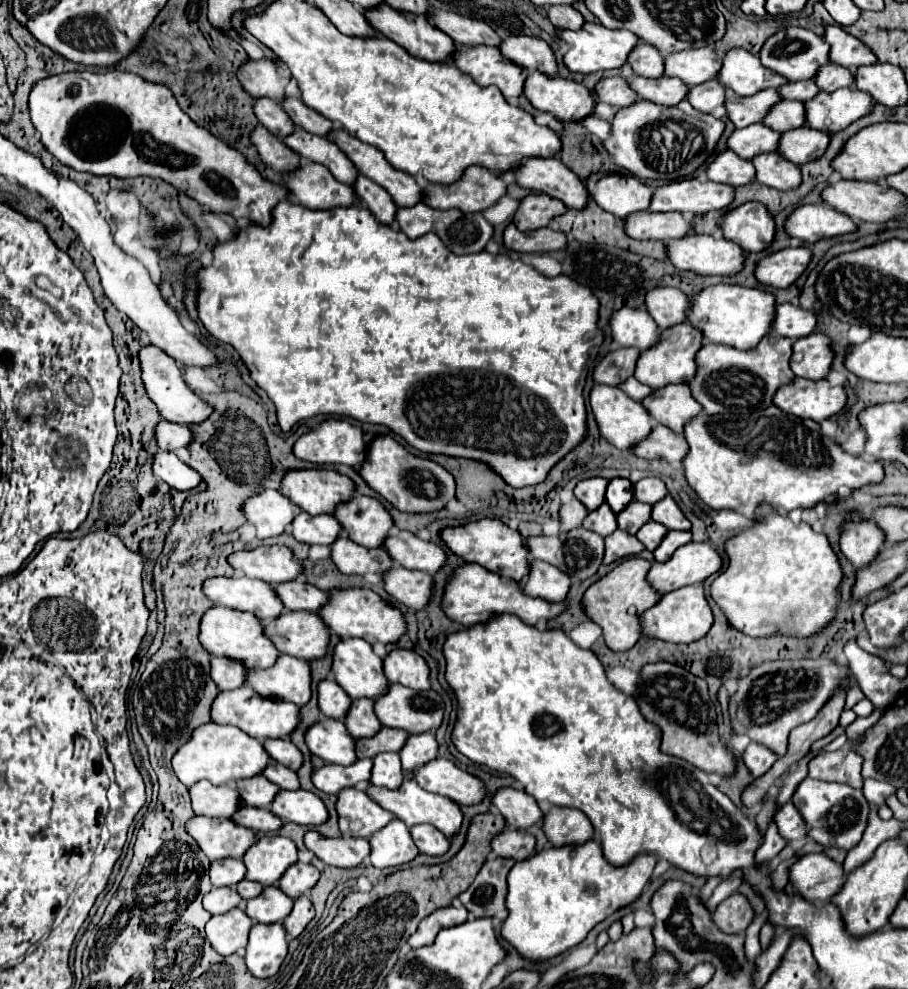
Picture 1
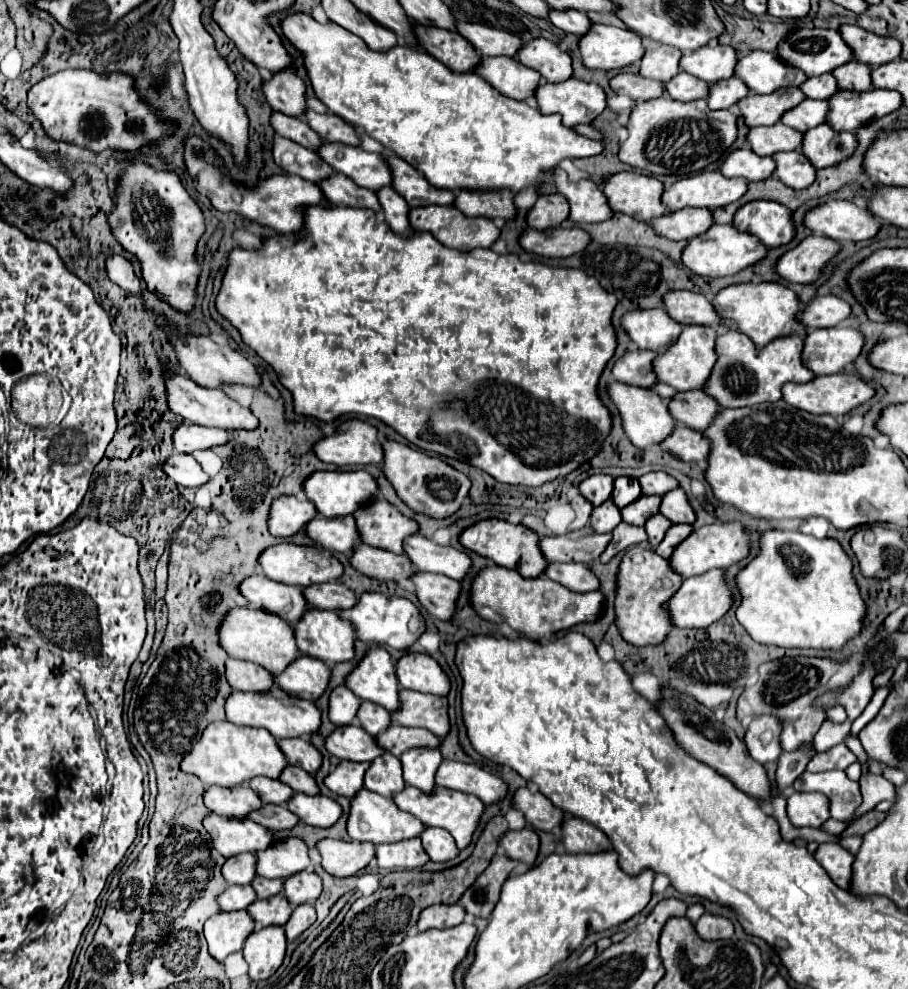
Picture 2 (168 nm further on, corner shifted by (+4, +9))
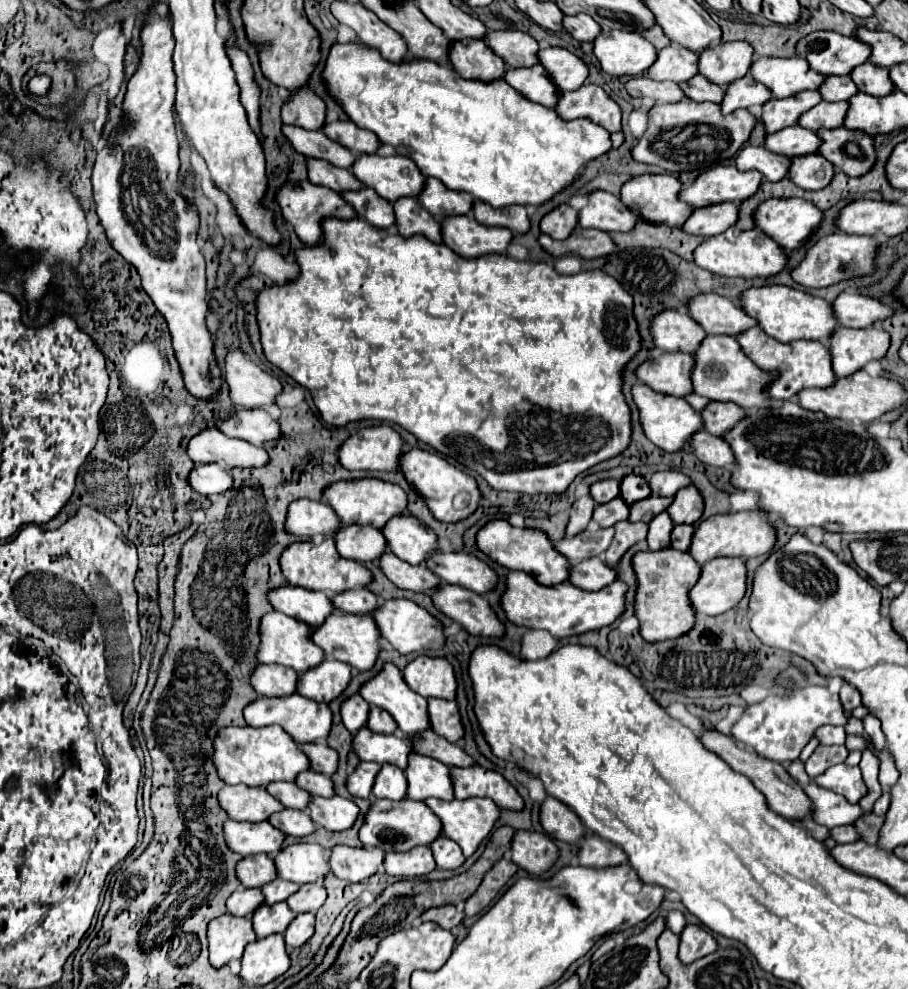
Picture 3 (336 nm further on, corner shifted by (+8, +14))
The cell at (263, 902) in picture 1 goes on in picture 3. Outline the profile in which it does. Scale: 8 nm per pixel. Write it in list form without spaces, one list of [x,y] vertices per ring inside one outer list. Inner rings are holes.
[[[280,902],[274,906],[262,904],[262,908],[258,908],[252,916],[256,938],[266,938],[270,934],[284,934],[284,930],[290,926],[294,916],[296,914],[290,912],[286,902]]]

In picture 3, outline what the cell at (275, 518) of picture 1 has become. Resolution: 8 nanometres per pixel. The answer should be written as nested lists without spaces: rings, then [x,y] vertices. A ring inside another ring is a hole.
[[[296,500],[288,508],[288,520],[286,530],[296,536],[308,536],[314,534],[322,536],[334,536],[342,528],[342,522],[338,520],[338,514],[324,502],[314,500]]]

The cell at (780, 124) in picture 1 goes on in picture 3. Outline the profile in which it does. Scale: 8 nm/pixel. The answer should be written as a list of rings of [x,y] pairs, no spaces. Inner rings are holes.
[[[820,102],[816,108],[810,108],[810,112],[806,112],[798,124],[814,132],[818,132],[820,128],[840,128],[848,108],[850,102]]]

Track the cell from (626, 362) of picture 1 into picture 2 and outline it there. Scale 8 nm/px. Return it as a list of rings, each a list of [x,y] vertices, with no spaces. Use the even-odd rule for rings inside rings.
[[[628,349],[612,367],[612,377],[626,385],[650,387],[658,379],[652,373],[652,359],[656,353],[642,349]]]

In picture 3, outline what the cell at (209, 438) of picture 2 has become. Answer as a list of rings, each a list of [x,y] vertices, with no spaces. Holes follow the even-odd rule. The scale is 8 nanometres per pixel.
[[[216,428],[196,434],[188,444],[188,454],[196,464],[222,462],[230,468],[262,468],[270,462],[270,456],[262,446],[228,438]]]

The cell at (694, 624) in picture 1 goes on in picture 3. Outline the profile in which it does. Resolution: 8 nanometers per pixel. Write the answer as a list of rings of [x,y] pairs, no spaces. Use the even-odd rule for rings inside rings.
[[[714,558],[702,566],[698,584],[690,590],[696,612],[716,616],[732,610],[746,594],[746,560]]]

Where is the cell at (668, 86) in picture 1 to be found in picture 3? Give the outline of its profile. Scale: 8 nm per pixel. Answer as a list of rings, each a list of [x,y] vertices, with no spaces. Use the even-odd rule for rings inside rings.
[[[702,74],[694,76],[692,80],[688,82],[682,82],[680,88],[684,90],[684,94],[694,100],[694,102],[714,102],[714,104],[720,104],[722,102],[722,96],[726,92],[726,88],[718,86],[718,84],[712,84],[710,80],[706,80]]]

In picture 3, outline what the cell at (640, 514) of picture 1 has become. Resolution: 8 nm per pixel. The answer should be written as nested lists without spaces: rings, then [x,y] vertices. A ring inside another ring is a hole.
[[[650,496],[644,500],[638,500],[630,506],[630,522],[650,522],[658,512],[664,512],[672,504],[670,498],[664,496]]]

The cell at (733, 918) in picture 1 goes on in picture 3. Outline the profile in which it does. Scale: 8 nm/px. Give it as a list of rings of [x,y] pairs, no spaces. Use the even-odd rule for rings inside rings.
[[[686,926],[680,934],[678,958],[682,960],[682,964],[692,964],[694,960],[708,956],[716,948],[718,944],[708,930],[704,930],[702,926]]]

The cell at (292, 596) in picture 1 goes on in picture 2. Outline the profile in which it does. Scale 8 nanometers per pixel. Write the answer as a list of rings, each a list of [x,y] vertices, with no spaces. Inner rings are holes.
[[[336,581],[312,585],[310,589],[302,589],[302,593],[310,597],[310,607],[318,609],[348,609],[356,603],[356,593]]]

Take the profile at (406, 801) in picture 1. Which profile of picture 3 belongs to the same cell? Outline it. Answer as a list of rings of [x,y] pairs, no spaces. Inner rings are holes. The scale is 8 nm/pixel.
[[[490,798],[468,800],[426,800],[432,812],[442,820],[444,834],[458,842],[464,856],[470,858],[482,840],[492,832],[500,818],[500,808]]]

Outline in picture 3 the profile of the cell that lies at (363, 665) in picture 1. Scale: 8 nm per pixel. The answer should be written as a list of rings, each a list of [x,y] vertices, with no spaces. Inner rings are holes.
[[[386,664],[384,670],[372,678],[370,682],[366,682],[360,690],[360,696],[372,704],[372,706],[378,706],[378,708],[384,708],[386,712],[390,712],[394,716],[394,720],[398,722],[400,726],[400,732],[404,732],[406,736],[420,736],[422,732],[430,730],[430,720],[428,720],[428,700],[418,696],[416,692],[412,692],[408,688],[408,684],[404,682],[400,670],[394,666],[394,664]]]

